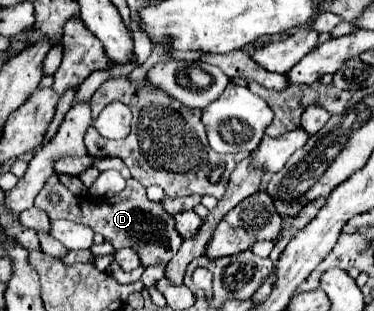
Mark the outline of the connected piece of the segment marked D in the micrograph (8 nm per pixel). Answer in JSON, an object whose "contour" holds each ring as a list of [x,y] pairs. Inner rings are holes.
{"contour":[[[53,174],[45,182],[45,186],[39,192],[39,196],[35,198],[35,206],[41,208],[41,210],[45,210],[51,220],[65,218],[65,220],[89,226],[93,232],[99,232],[105,240],[109,240],[115,250],[119,250],[119,248],[133,248],[133,250],[137,250],[139,256],[141,256],[141,262],[145,266],[169,262],[173,258],[173,218],[167,212],[159,210],[159,208],[151,208],[151,200],[147,198],[145,188],[135,178],[129,178],[125,190],[119,192],[117,196],[113,196],[111,200],[99,200],[97,204],[93,204],[85,196],[71,194],[59,182],[57,174]],[[51,194],[57,194],[61,200],[57,204],[53,204],[49,200]],[[147,226],[151,226],[151,228],[157,230],[157,234],[155,234],[155,238],[151,242],[147,242]]]}

